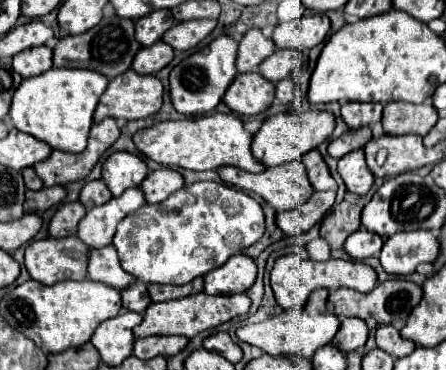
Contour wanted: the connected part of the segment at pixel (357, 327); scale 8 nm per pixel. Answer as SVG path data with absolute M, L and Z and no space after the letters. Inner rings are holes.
M347 317L341 321L341 327L339 327L339 331L331 343L337 349L341 349L343 353L351 353L351 351L365 345L367 333L369 331L367 331L365 321L359 321L357 317Z

